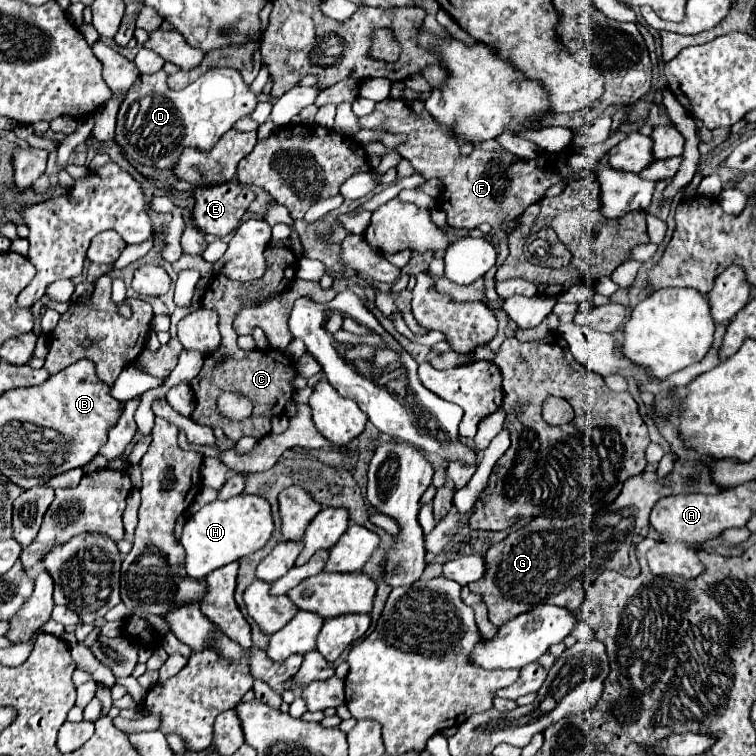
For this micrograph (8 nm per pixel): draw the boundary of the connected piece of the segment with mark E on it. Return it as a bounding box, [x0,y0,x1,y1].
[191,183,255,239]

